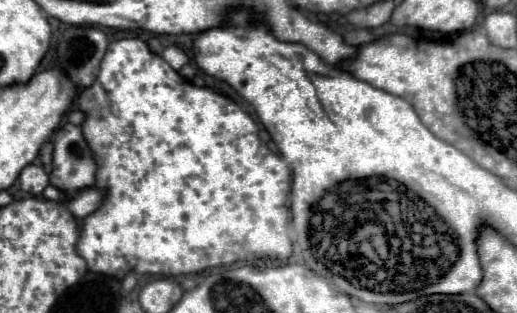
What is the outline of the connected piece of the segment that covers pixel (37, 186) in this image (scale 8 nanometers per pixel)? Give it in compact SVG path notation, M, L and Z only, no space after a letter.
M34 163L26 165L18 179L20 179L20 189L34 197L38 197L44 191L44 187L48 185L48 175Z

